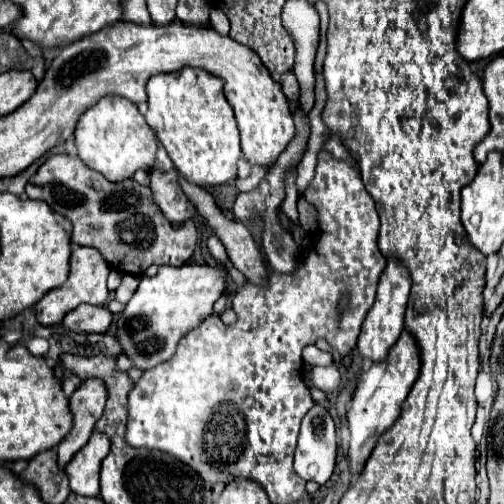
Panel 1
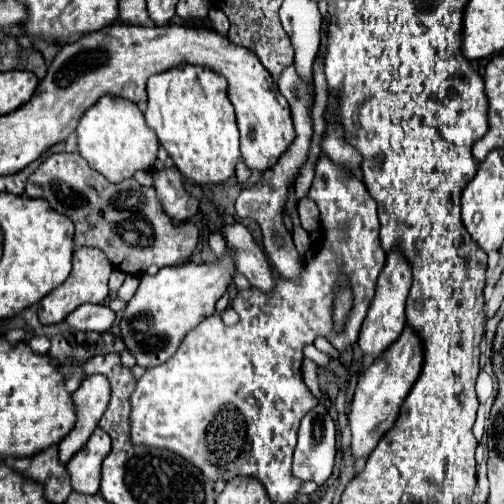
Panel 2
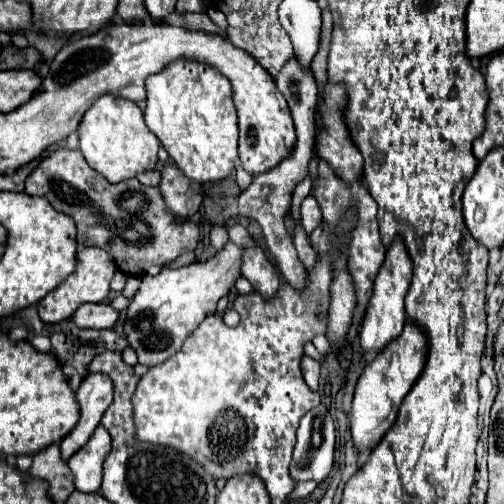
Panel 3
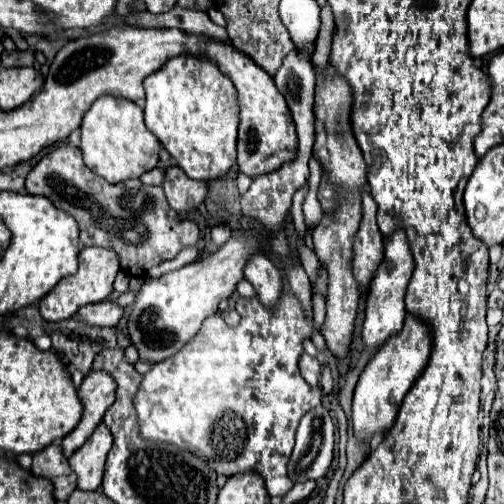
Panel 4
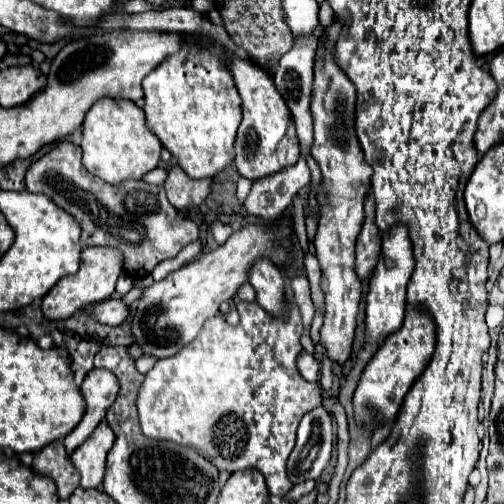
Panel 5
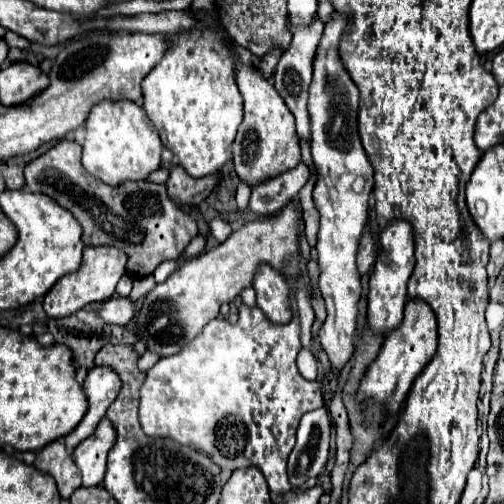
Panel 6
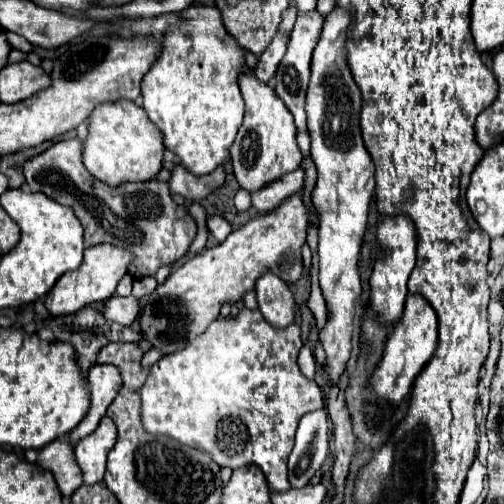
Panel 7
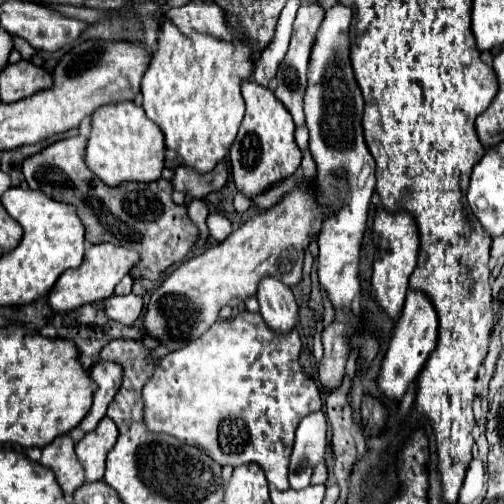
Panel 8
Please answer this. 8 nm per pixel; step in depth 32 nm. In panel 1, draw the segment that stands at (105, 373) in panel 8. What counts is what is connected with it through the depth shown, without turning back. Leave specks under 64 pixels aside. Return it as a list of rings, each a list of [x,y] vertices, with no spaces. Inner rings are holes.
[[[98,378],[82,382],[82,386],[70,396],[70,412],[74,416],[72,430],[58,444],[58,464],[64,468],[72,456],[88,442],[92,436],[96,420],[102,416],[106,404],[106,388]]]

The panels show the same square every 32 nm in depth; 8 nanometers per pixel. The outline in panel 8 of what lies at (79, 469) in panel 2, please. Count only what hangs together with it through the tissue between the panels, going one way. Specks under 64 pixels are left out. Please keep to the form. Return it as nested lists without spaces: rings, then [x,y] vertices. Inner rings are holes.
[[[104,416],[98,422],[98,428],[94,432],[88,432],[78,444],[76,444],[76,456],[86,472],[86,482],[100,482],[104,478],[106,468],[106,454],[116,444],[118,430],[116,424]]]

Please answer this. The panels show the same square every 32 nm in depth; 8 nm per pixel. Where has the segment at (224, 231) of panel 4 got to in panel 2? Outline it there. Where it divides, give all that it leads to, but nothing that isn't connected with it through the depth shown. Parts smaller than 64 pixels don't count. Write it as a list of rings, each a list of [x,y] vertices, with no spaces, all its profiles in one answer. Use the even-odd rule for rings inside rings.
[[[212,232],[210,238],[208,238],[208,244],[210,244],[212,252],[216,254],[216,258],[224,256],[224,252],[226,252],[226,242],[224,242],[224,238],[220,236],[220,232]]]

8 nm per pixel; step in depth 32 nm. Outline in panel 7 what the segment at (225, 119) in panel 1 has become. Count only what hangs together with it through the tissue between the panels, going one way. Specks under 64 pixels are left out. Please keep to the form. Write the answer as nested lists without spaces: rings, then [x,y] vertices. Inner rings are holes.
[[[190,4],[178,14],[184,22],[164,34],[162,54],[142,80],[144,110],[180,164],[188,172],[204,176],[230,158],[230,146],[244,118],[244,100],[238,90],[244,54],[226,32],[216,6]]]

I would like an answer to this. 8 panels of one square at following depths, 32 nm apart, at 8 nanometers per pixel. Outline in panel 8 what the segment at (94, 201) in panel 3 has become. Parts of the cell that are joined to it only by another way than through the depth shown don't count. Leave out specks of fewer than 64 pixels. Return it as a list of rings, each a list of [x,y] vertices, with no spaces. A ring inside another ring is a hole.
[[[74,136],[74,138],[66,138],[66,140],[58,140],[54,144],[50,144],[46,150],[38,152],[38,156],[30,156],[24,160],[22,164],[22,172],[26,176],[26,182],[32,190],[40,190],[44,194],[48,194],[50,198],[64,202],[64,204],[72,204],[76,208],[78,218],[82,220],[84,228],[86,228],[86,242],[88,244],[100,244],[100,242],[110,242],[110,244],[130,244],[132,248],[136,248],[140,262],[130,270],[130,276],[136,278],[150,278],[150,280],[158,280],[162,270],[168,270],[170,266],[174,266],[176,262],[184,260],[186,254],[190,252],[192,244],[198,238],[198,228],[196,224],[188,218],[186,206],[178,206],[172,200],[172,184],[168,180],[156,180],[156,182],[130,182],[130,184],[122,184],[116,188],[110,188],[106,184],[102,184],[84,164],[84,148],[86,148],[86,138],[82,136]]]

